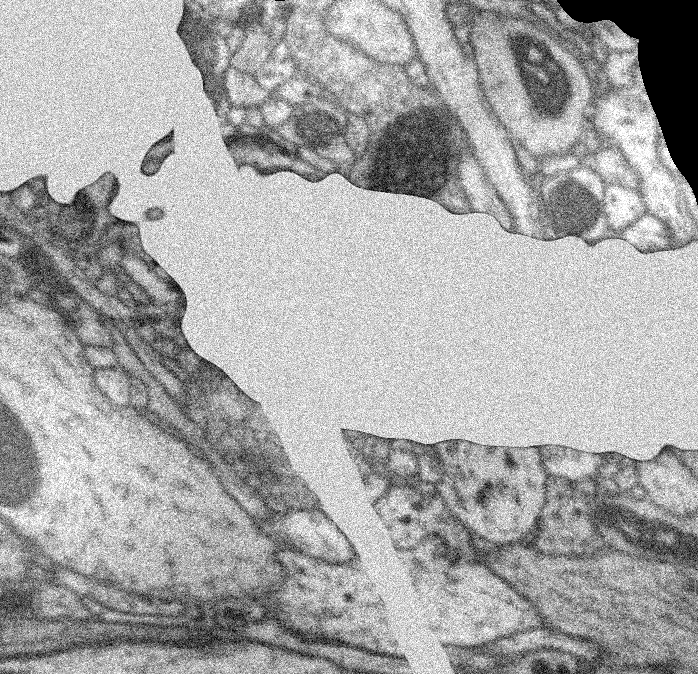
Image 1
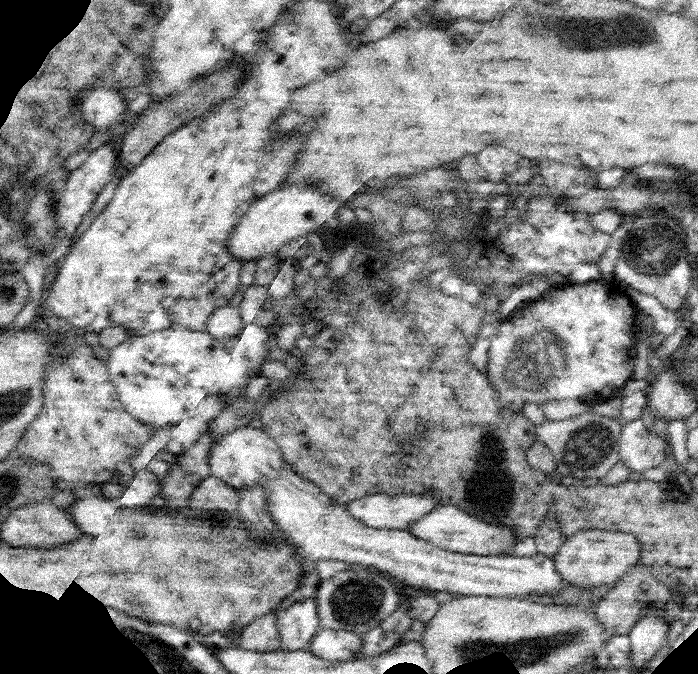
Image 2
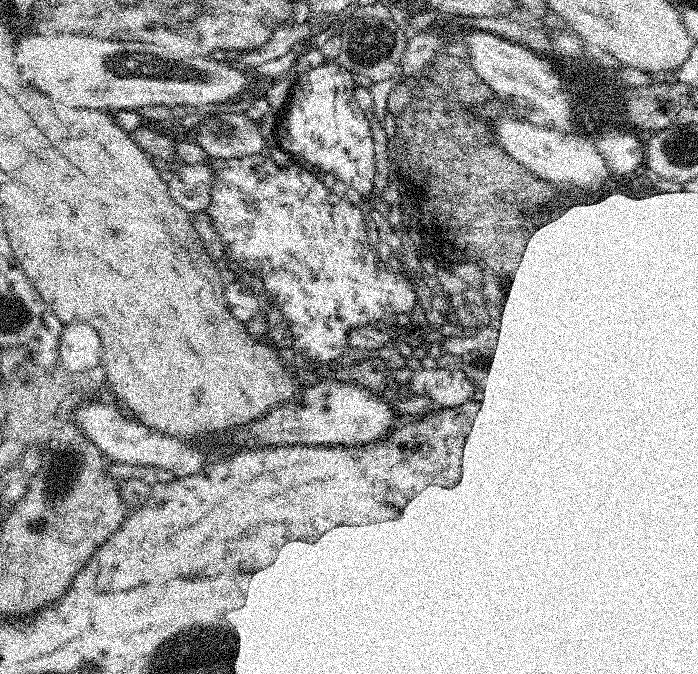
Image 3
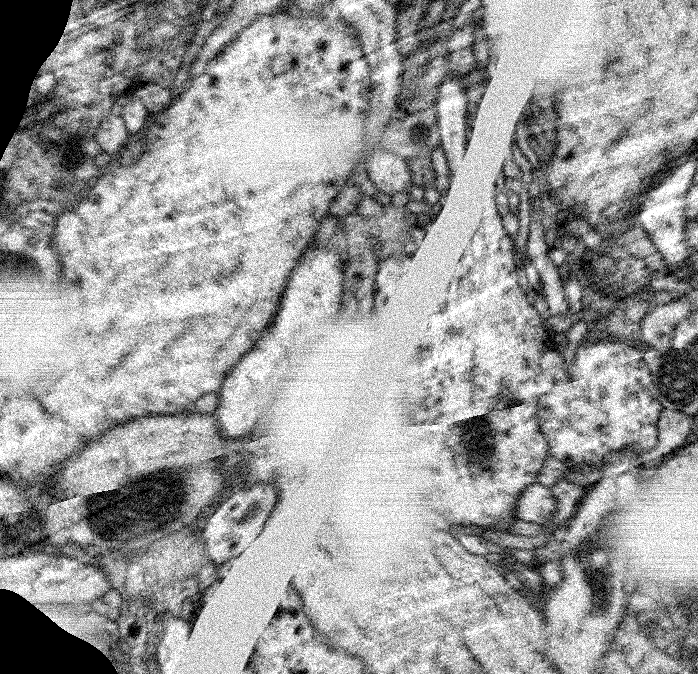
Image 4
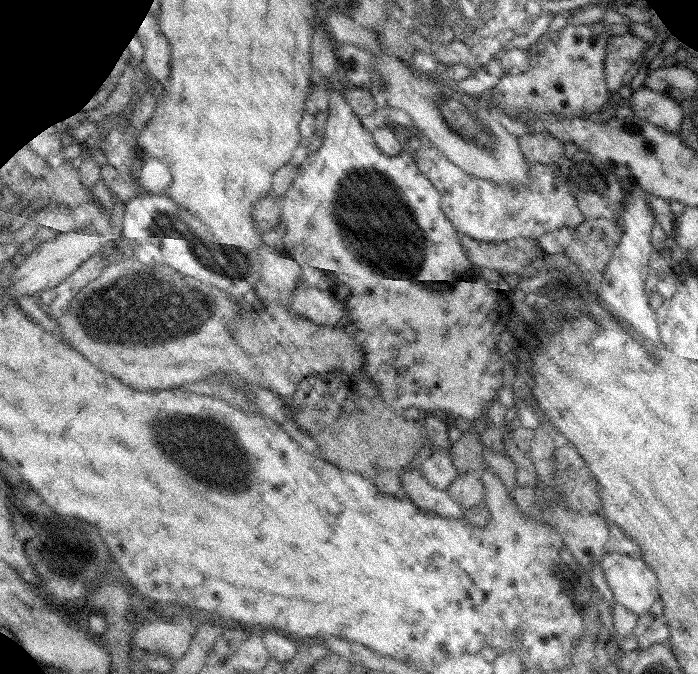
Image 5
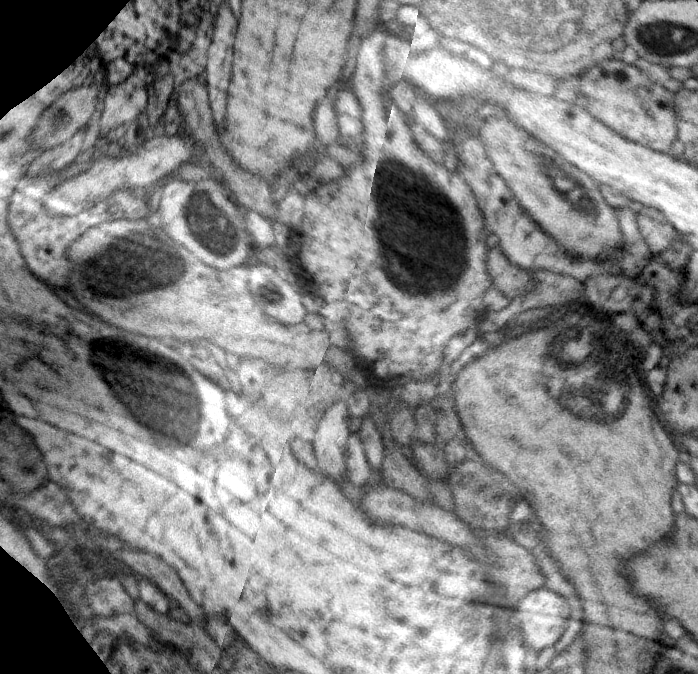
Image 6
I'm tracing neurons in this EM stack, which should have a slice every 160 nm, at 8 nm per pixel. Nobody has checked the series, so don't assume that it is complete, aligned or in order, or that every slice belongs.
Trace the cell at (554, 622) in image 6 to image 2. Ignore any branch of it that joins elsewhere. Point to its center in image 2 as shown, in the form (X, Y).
(317, 528)

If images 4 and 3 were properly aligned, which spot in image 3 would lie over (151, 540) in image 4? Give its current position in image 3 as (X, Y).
(50, 431)

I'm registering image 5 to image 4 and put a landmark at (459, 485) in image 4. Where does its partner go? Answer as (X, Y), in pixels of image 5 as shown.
(348, 190)

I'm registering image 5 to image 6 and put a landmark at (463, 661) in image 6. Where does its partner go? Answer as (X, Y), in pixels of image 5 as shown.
(574, 640)

